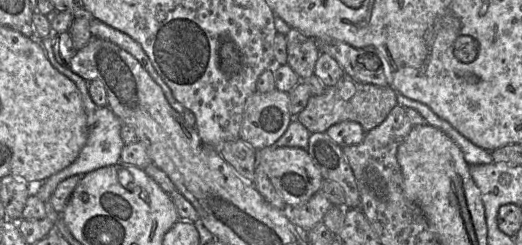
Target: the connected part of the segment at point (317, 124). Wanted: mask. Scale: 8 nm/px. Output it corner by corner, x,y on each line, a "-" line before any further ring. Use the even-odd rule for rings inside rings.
345,75
320,95
311,95
306,107
295,117
310,133
325,132
333,124
358,122
365,132
377,127
397,105
397,92
391,86
361,83

